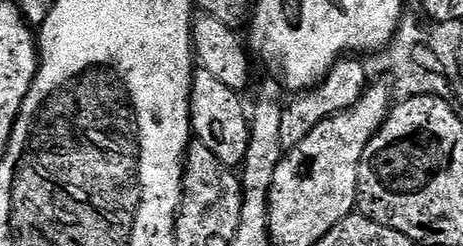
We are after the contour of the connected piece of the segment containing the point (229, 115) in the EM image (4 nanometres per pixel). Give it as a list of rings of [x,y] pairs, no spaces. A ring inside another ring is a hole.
[[[203,68],[191,74],[191,131],[194,140],[205,143],[227,168],[238,170],[249,150],[251,123],[248,106],[243,106],[241,93],[223,83]]]

